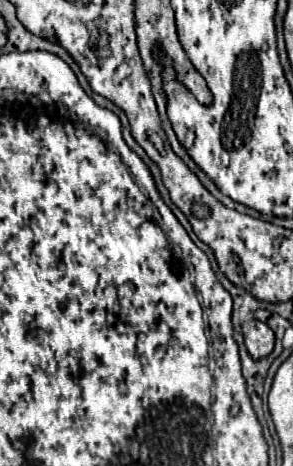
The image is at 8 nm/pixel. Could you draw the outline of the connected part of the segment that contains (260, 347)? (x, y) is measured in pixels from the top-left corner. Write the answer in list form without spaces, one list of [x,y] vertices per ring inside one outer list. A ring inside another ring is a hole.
[[[249,320],[243,324],[243,336],[245,336],[245,346],[251,358],[259,360],[271,354],[273,344],[275,344],[275,334],[273,330],[259,320]]]

